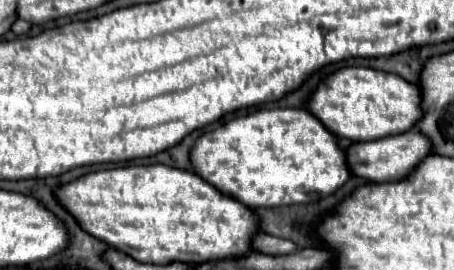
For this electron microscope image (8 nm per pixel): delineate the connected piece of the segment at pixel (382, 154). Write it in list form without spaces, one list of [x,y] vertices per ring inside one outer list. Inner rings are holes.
[[[419,130],[403,132],[403,136],[389,136],[375,142],[359,142],[353,144],[347,150],[347,162],[351,164],[351,170],[355,176],[367,178],[371,182],[401,182],[411,176],[411,172],[429,156],[431,152],[431,140],[423,136]]]

